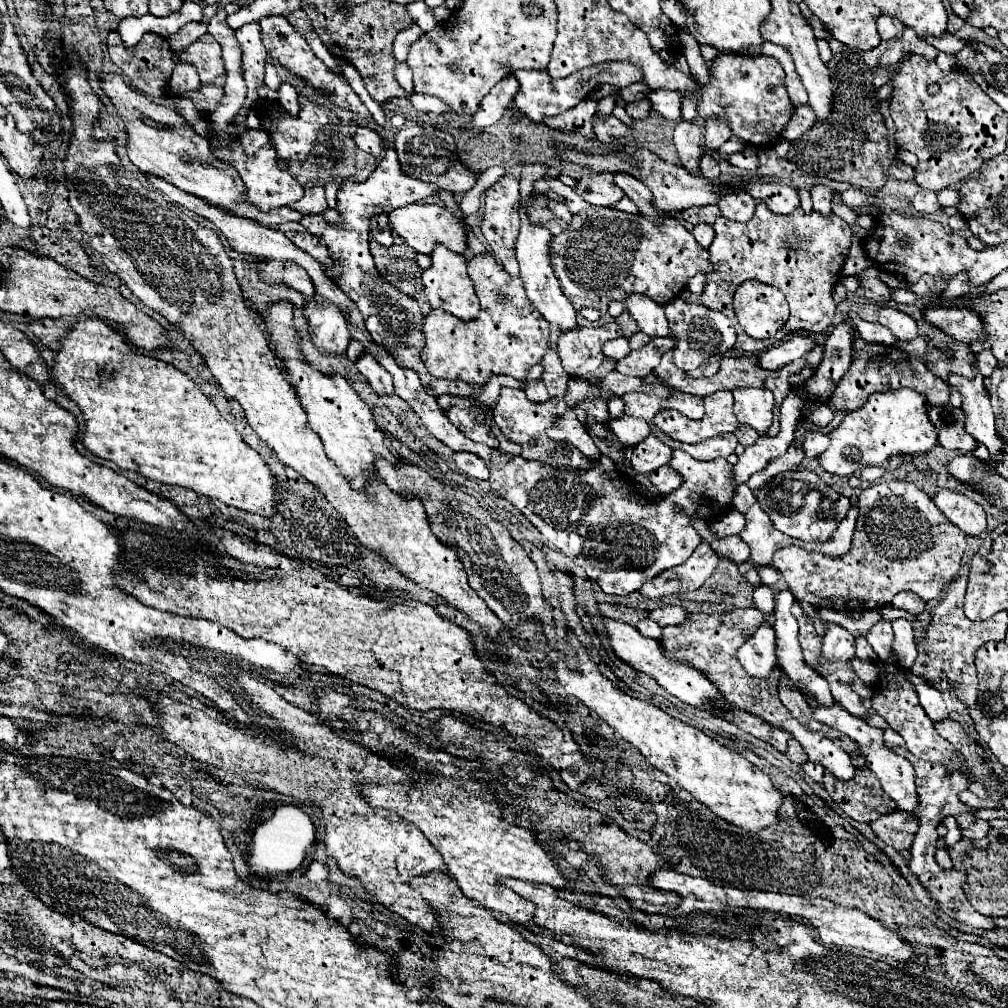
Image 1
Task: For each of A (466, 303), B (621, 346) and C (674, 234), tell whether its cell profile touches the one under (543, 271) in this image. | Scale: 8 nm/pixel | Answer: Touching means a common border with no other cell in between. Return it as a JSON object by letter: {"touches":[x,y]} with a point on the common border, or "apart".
{"A":"apart","B":"apart","C":{"touches":[559,282]}}

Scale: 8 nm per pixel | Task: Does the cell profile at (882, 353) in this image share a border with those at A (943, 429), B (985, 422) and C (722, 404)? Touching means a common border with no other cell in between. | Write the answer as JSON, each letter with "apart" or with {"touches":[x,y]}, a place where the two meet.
{"A":{"touches":[937,405]},"B":{"touches":[950,385]},"C":"apart"}

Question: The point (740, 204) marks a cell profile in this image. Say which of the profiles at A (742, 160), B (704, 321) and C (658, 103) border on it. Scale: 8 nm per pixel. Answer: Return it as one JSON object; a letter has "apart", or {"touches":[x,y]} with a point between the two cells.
{"A":"apart","B":"apart","C":"apart"}

